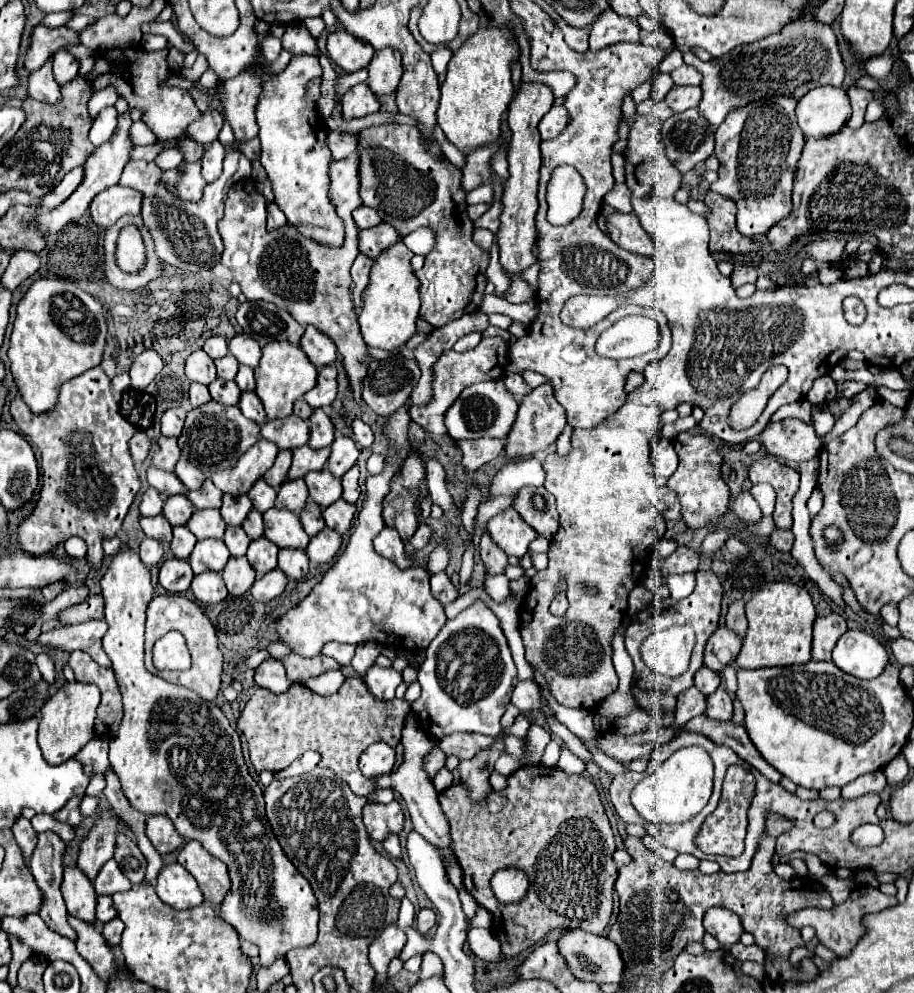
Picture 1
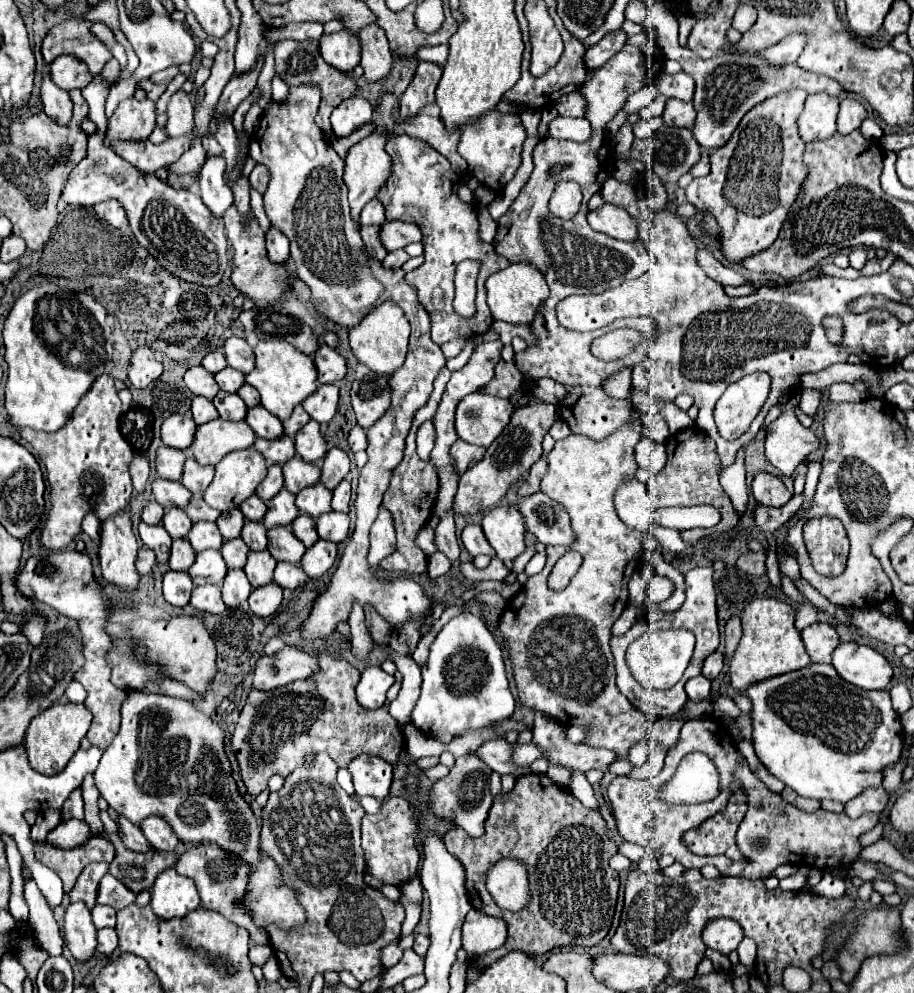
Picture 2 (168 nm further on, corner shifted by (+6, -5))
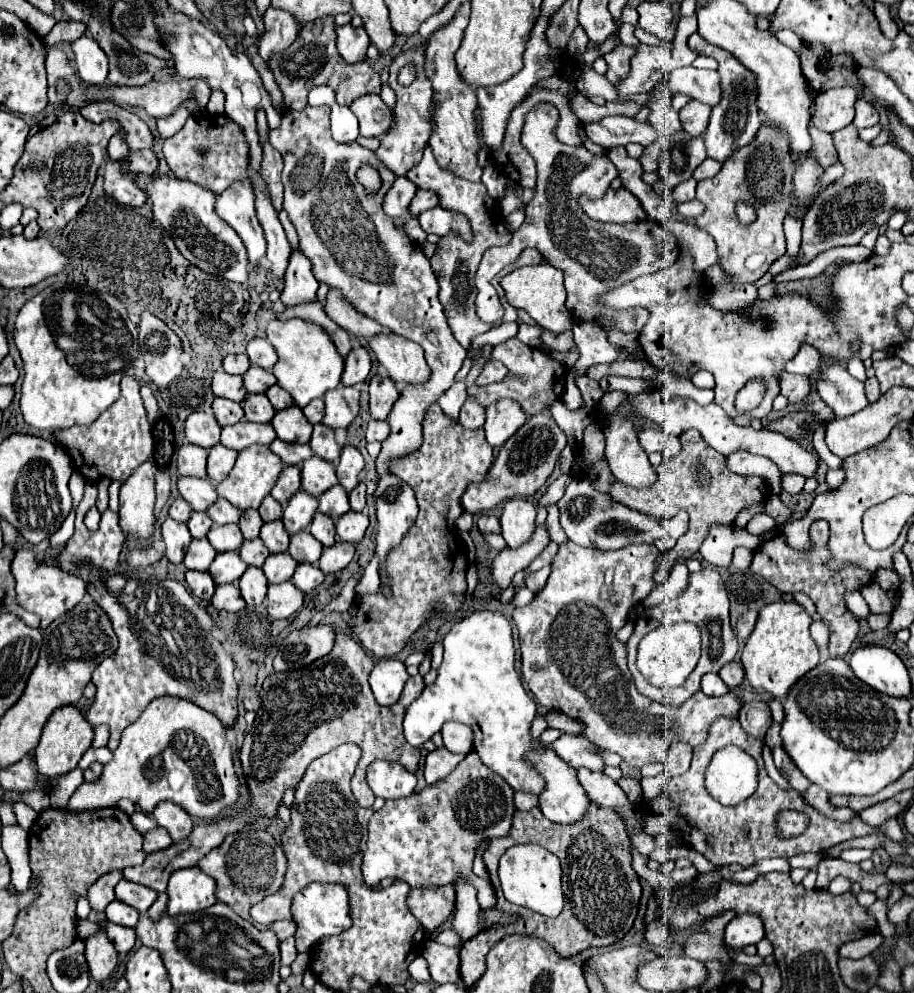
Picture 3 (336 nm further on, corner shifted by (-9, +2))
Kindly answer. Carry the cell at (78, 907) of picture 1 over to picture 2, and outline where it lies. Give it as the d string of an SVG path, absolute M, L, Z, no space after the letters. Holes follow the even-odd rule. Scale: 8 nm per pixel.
M70 904L64 916L64 938L74 960L84 964L96 956L96 928L90 910L82 904Z

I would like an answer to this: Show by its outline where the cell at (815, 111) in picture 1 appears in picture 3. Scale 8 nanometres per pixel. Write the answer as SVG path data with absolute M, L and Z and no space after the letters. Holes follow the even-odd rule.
M849 85L819 93L815 99L815 115L813 115L815 127L827 133L835 133L847 127L853 121L855 115L853 103L857 97L859 97L857 89Z

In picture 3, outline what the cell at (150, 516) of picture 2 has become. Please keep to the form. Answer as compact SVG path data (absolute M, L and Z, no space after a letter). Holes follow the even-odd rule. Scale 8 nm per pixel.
M177 497L177 499L171 503L171 507L169 507L169 517L175 519L175 521L185 523L189 515L191 515L191 505L189 505L185 499Z

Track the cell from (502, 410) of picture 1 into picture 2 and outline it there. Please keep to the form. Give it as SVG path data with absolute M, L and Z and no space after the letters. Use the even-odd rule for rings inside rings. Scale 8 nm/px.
M472 392L456 408L456 432L468 444L488 448L508 426L514 410L510 400Z

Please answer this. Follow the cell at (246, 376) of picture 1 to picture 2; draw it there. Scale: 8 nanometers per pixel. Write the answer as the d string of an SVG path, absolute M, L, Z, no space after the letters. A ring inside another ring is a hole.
M244 384L240 390L238 390L238 396L246 402L248 408L254 408L254 406L260 406L260 394L256 392L256 388L252 388L250 384Z

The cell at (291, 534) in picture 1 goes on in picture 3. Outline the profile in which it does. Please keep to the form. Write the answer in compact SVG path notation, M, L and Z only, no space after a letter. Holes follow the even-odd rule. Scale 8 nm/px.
M301 531L291 535L291 543L289 543L289 555L297 561L297 563L317 563L321 557L321 549L323 545L309 533L309 531Z

